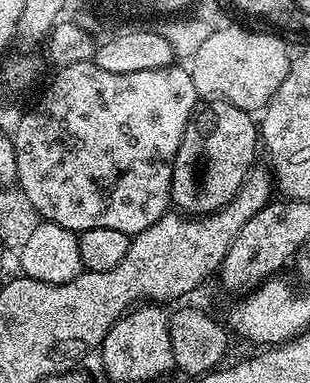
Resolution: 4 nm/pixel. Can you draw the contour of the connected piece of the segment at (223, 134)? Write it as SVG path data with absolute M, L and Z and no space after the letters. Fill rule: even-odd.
M222 99L198 102L193 118L187 121L179 153L175 153L172 206L190 217L207 215L224 207L253 170L256 155L259 155L259 123L250 112Z

